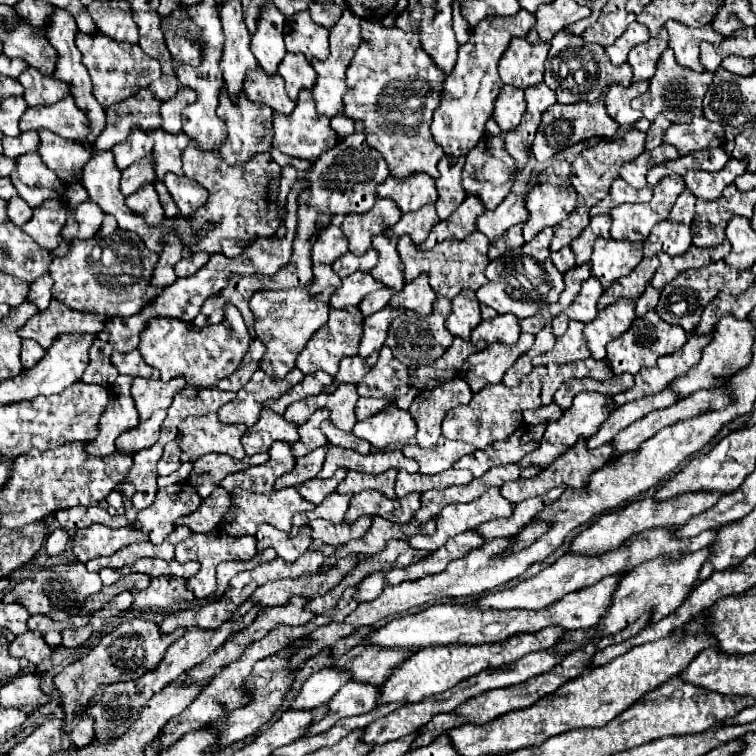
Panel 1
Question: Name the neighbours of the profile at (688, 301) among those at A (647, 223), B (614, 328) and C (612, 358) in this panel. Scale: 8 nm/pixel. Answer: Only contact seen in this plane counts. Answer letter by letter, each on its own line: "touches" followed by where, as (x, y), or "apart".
A: apart
B: apart
C: touches (671, 324)

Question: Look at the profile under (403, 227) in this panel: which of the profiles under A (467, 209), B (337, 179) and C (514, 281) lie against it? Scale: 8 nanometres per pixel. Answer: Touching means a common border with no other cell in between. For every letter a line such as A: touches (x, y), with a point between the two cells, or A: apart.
A: touches (429, 232)
B: apart
C: apart

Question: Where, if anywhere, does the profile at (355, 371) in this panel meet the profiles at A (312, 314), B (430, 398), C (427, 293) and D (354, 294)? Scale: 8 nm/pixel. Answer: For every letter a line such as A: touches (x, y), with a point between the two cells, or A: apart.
A: apart
B: apart
C: apart
D: apart

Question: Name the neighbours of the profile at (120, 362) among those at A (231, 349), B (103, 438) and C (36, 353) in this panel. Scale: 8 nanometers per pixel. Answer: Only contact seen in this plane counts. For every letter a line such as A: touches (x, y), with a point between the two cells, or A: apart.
A: touches (148, 363)
B: touches (127, 375)
C: apart

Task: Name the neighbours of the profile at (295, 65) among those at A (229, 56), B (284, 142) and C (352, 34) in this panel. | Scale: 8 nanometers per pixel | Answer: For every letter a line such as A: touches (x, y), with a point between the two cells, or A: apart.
A: apart
B: touches (301, 91)
C: touches (316, 74)

